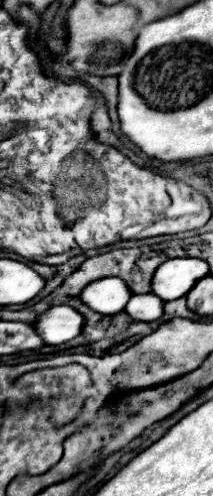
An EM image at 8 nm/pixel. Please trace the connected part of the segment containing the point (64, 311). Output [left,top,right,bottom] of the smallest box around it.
[36,305,84,345]

